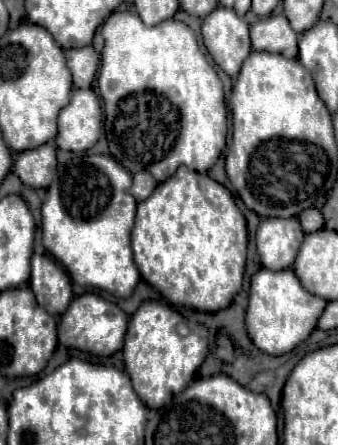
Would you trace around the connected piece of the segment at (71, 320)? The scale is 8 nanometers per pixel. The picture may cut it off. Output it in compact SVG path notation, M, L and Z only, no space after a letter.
M81 294L73 298L69 310L59 320L59 342L67 348L77 348L85 353L107 358L123 348L129 316L113 302L103 300L97 294Z

